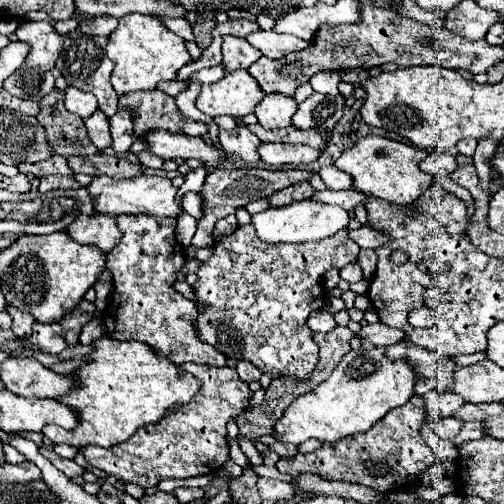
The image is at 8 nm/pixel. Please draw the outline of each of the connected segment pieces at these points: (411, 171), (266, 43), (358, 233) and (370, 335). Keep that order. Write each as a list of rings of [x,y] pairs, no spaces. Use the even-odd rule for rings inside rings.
[[[365,136],[353,148],[343,152],[335,166],[353,176],[353,188],[365,194],[373,194],[397,206],[413,204],[431,184],[433,176],[419,170],[419,162],[427,156],[427,150],[419,150],[411,144],[389,140],[383,136]]]
[[[259,30],[259,32],[253,32],[253,34],[247,34],[245,40],[255,46],[257,50],[261,50],[263,56],[269,56],[269,58],[283,58],[285,54],[289,52],[295,52],[295,50],[303,50],[307,48],[307,40],[299,40],[295,36],[289,36],[289,34],[277,34],[273,30]]]
[[[361,226],[359,230],[349,230],[349,238],[355,240],[361,248],[381,248],[389,242],[387,234],[381,234],[379,230],[373,230],[369,226]]]
[[[381,322],[363,326],[355,336],[361,340],[369,340],[373,346],[389,346],[389,344],[397,344],[403,340],[403,334],[397,328],[389,328]]]

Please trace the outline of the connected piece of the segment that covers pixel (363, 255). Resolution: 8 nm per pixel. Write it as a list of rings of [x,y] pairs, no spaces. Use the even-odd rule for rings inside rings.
[[[361,250],[357,256],[357,264],[361,266],[365,280],[371,280],[375,274],[375,258],[377,258],[375,250]]]

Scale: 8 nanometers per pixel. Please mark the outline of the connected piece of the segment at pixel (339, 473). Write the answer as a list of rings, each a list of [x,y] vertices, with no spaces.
[[[413,396],[399,410],[391,410],[385,418],[381,418],[371,430],[341,438],[339,442],[325,442],[319,450],[311,454],[295,454],[291,458],[279,458],[275,468],[281,474],[299,476],[303,472],[319,474],[327,480],[343,480],[369,486],[379,492],[393,492],[409,488],[417,476],[435,462],[431,448],[419,434],[419,428],[425,420],[423,400]]]

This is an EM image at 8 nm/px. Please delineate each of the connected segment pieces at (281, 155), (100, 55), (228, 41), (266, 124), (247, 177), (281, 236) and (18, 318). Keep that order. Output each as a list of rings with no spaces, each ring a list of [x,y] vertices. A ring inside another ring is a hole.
[[[271,142],[259,144],[259,158],[273,166],[281,166],[281,164],[303,166],[315,162],[319,156],[321,156],[319,150],[301,144],[271,144]]]
[[[73,30],[65,36],[63,50],[57,58],[57,68],[69,86],[75,86],[83,92],[95,94],[99,100],[99,110],[103,110],[103,114],[107,114],[107,118],[111,118],[113,114],[117,114],[117,94],[115,94],[111,80],[109,80],[111,70],[113,70],[113,62],[107,58],[105,46],[107,46],[105,36],[89,36],[79,30]]]
[[[227,36],[225,40],[223,40],[223,62],[221,62],[221,66],[225,68],[225,72],[235,72],[235,70],[239,70],[239,68],[243,68],[245,66],[245,62],[253,62],[253,58],[249,58],[247,56],[247,60],[239,60],[239,56],[241,56],[241,52],[245,52],[245,50],[249,50],[247,46],[245,48],[239,48],[237,46],[237,40],[241,40],[241,38],[231,38],[231,36]]]
[[[269,94],[255,108],[259,124],[265,130],[279,130],[291,126],[291,116],[297,112],[297,102],[283,94]]]
[[[217,168],[217,170],[209,170],[203,190],[199,192],[199,196],[203,198],[203,216],[197,220],[197,232],[193,236],[193,246],[197,248],[211,248],[213,246],[213,226],[217,220],[235,214],[237,208],[259,200],[259,198],[269,198],[273,192],[291,186],[295,182],[307,180],[311,176],[311,172],[307,170],[261,170],[261,168]]]
[[[301,200],[283,208],[269,208],[265,212],[259,212],[253,216],[253,226],[257,230],[257,236],[263,242],[313,242],[321,240],[327,236],[333,236],[335,232],[347,228],[349,224],[349,214],[347,210],[339,206],[329,206],[329,204],[319,204],[313,200]]]
[[[7,306],[5,310],[7,310],[7,312],[11,314],[11,318],[13,318],[11,330],[15,332],[17,338],[25,338],[27,334],[31,334],[31,326],[33,326],[33,322],[35,322],[35,318],[31,318],[31,314],[21,312],[21,310],[15,310],[13,306]]]

